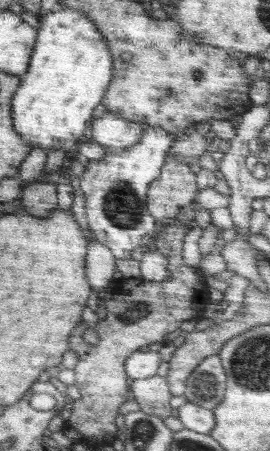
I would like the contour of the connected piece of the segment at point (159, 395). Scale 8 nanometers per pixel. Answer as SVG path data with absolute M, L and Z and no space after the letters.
M158 374L130 381L131 398L140 405L140 410L149 415L168 417L172 408L169 405L173 396L165 377Z

